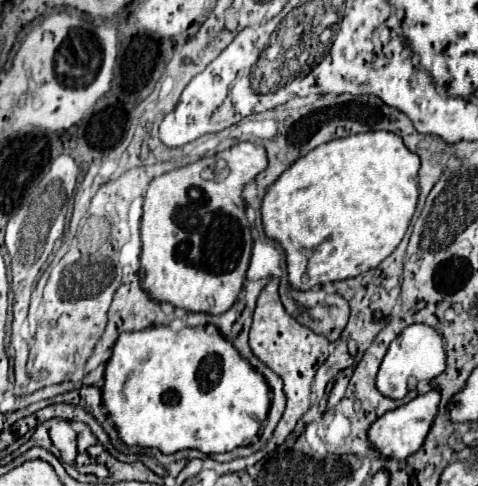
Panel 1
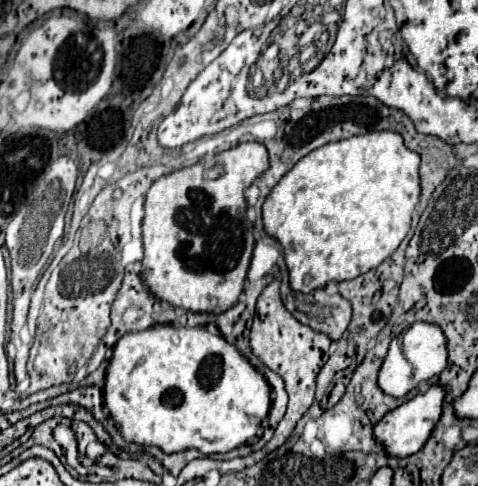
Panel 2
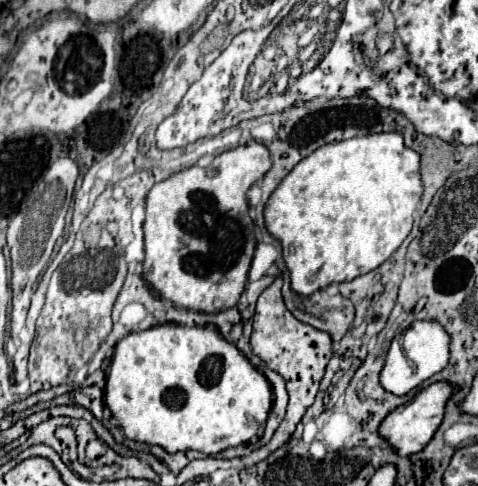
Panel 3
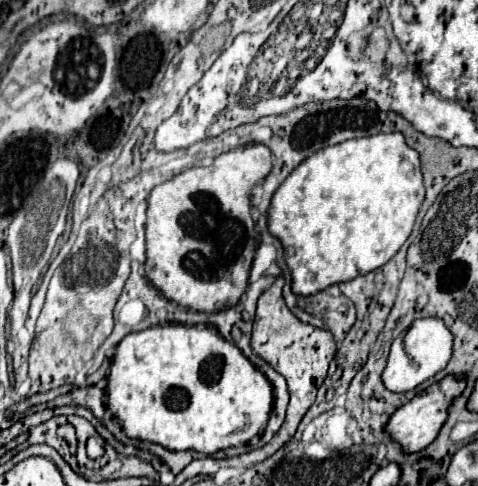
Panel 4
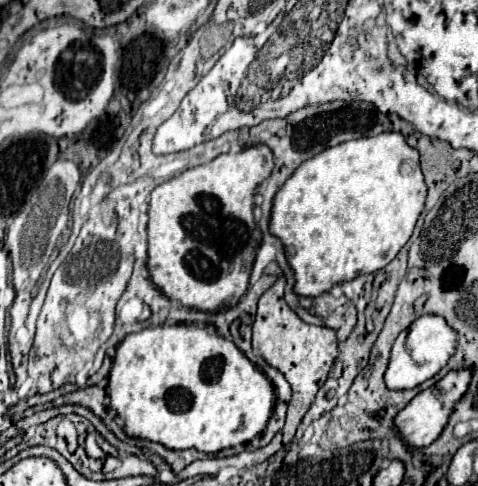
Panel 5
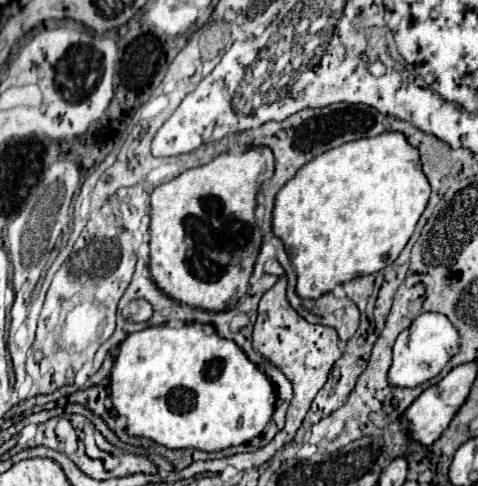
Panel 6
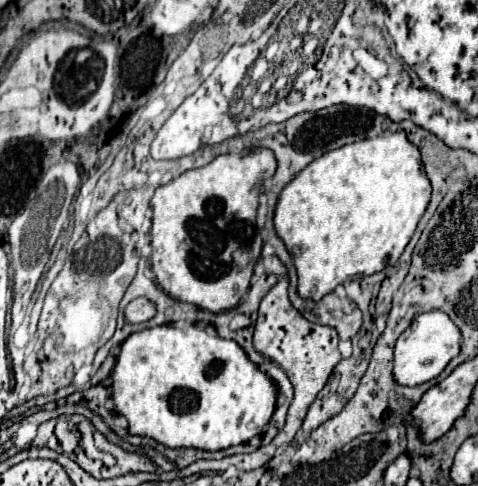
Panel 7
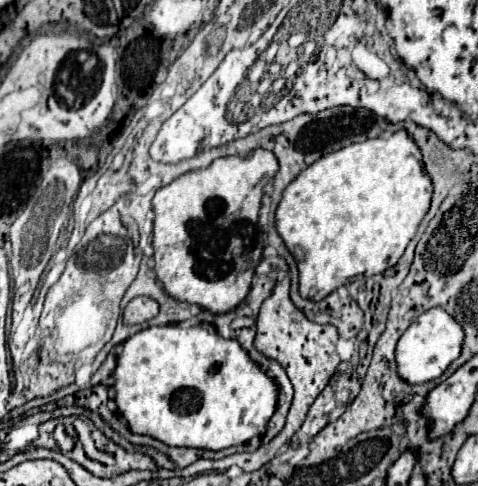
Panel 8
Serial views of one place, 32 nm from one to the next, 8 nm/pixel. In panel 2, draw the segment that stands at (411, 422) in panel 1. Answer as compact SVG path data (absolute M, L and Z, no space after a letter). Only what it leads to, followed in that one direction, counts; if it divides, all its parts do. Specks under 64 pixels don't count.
M430 386L428 392L414 396L412 400L404 402L396 410L388 412L380 422L376 422L374 428L372 428L374 440L384 446L384 450L386 450L388 456L406 458L410 454L416 454L426 444L430 432L434 430L434 426L440 420L442 400L444 400L444 388L442 386Z

